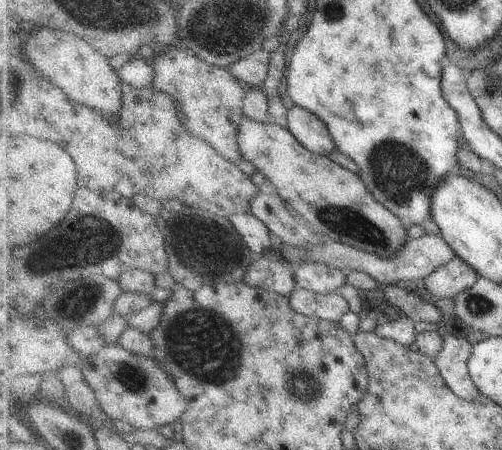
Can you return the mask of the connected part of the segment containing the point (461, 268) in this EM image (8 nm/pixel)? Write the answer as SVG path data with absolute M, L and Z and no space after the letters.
M455 256L425 281L425 287L438 298L454 298L464 289L471 287L479 277L478 273L459 256Z

